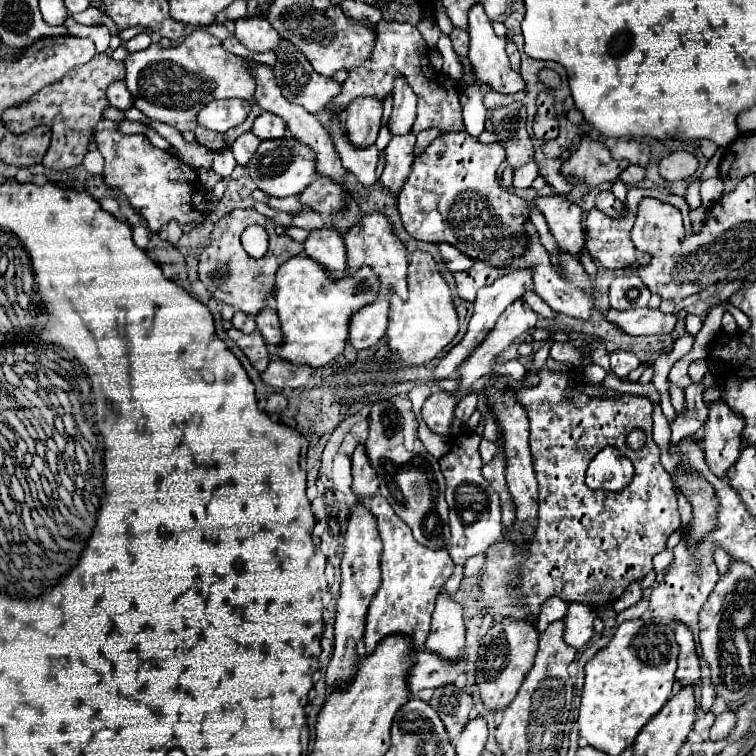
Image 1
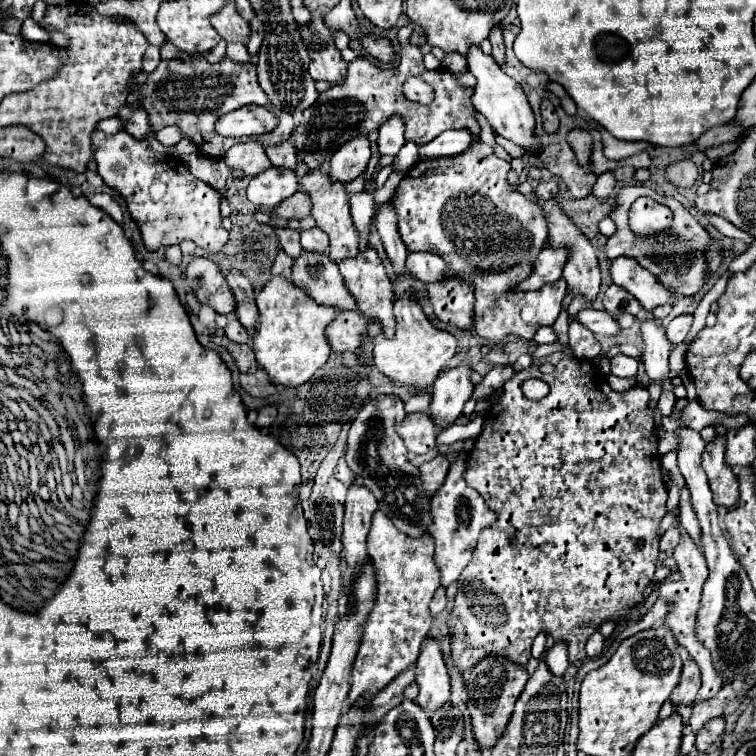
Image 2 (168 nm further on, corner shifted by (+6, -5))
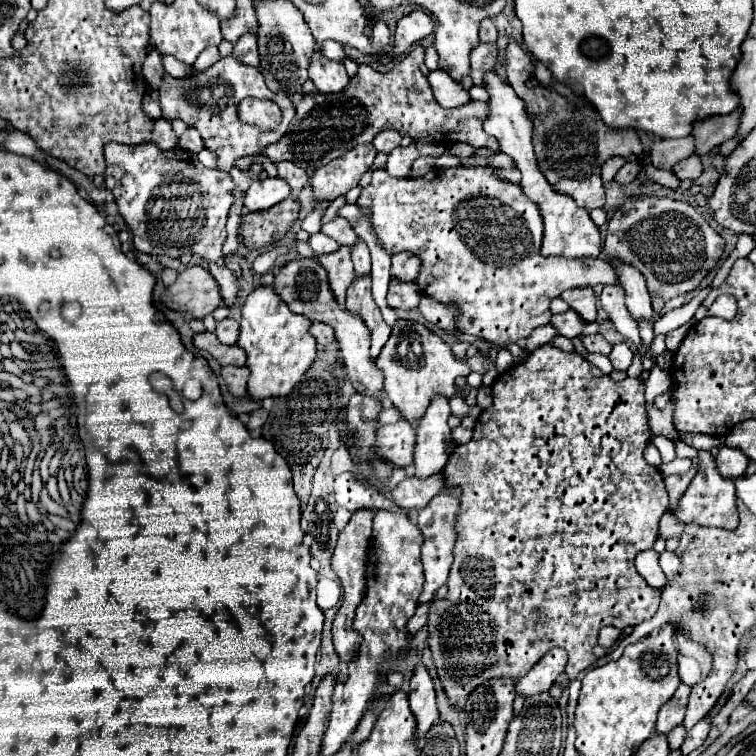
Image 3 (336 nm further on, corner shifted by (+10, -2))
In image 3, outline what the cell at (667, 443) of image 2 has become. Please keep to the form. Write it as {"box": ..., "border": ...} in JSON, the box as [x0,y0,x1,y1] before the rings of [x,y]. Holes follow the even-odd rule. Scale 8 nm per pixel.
{"box":[671,450,739,528],"border":[[[701,450],[699,452],[699,470],[695,474],[695,478],[691,480],[689,488],[685,490],[685,494],[679,498],[675,510],[671,512],[681,524],[701,524],[701,526],[717,526],[717,528],[735,528],[739,522],[737,516],[737,506],[735,506],[735,486],[733,480],[723,478],[715,466],[715,458],[711,456],[711,452]]]}

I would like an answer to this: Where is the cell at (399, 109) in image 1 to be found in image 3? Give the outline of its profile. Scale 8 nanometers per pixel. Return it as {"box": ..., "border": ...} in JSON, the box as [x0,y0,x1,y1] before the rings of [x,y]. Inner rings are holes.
{"box":[373,130,401,154],"border":[[[385,130],[381,134],[377,134],[377,138],[373,138],[373,146],[377,152],[385,152],[389,154],[393,148],[397,148],[401,142],[401,134],[397,134],[397,130]]]}

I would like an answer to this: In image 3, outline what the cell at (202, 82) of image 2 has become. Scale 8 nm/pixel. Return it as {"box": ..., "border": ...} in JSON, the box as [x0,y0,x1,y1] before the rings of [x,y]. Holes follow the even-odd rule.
{"box":[159,56,295,172],"border":[[[225,56],[217,60],[211,68],[205,72],[193,70],[191,76],[185,78],[173,78],[169,74],[163,76],[159,86],[159,102],[163,110],[165,120],[183,120],[187,126],[199,130],[205,148],[213,150],[217,154],[217,166],[223,172],[229,172],[237,158],[263,154],[269,144],[277,142],[277,136],[283,136],[287,132],[287,126],[291,118],[295,116],[295,106],[291,100],[283,94],[273,94],[259,68],[247,66],[233,56]],[[243,98],[263,98],[263,100],[277,100],[279,108],[283,110],[283,122],[277,130],[257,130],[253,126],[241,126],[237,122],[237,104]]]}

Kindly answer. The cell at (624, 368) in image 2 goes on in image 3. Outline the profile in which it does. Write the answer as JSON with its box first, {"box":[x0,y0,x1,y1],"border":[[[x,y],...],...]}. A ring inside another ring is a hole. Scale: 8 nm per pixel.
{"box":[609,344,633,370],"border":[[[615,344],[611,354],[609,354],[609,360],[611,360],[615,370],[627,370],[631,366],[633,352],[631,352],[631,348],[627,344]]]}

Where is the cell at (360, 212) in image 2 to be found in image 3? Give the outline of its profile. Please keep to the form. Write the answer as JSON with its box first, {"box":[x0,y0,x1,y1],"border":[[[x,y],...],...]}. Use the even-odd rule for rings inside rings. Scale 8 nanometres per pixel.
{"box":[351,240,371,274],"border":[[[357,240],[351,248],[353,264],[355,264],[355,274],[369,274],[371,272],[371,258],[369,258],[369,248],[365,246],[363,240]]]}

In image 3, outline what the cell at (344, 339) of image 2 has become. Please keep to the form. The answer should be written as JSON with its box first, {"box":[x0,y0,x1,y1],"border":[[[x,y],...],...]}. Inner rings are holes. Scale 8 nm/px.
{"box":[311,322,335,346],"border":[[[313,322],[313,324],[311,324],[311,334],[315,336],[315,340],[317,340],[319,346],[327,346],[327,344],[335,342],[333,328],[327,326],[327,324],[323,324],[323,322]]]}

